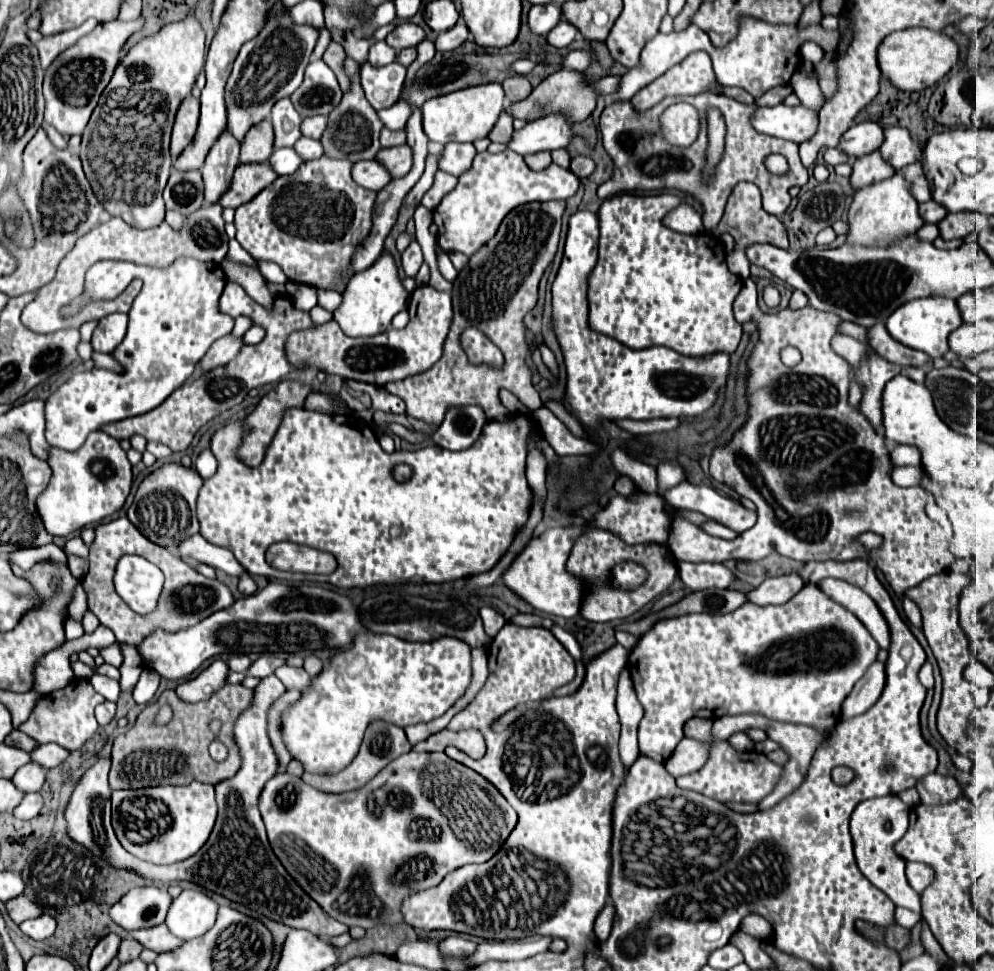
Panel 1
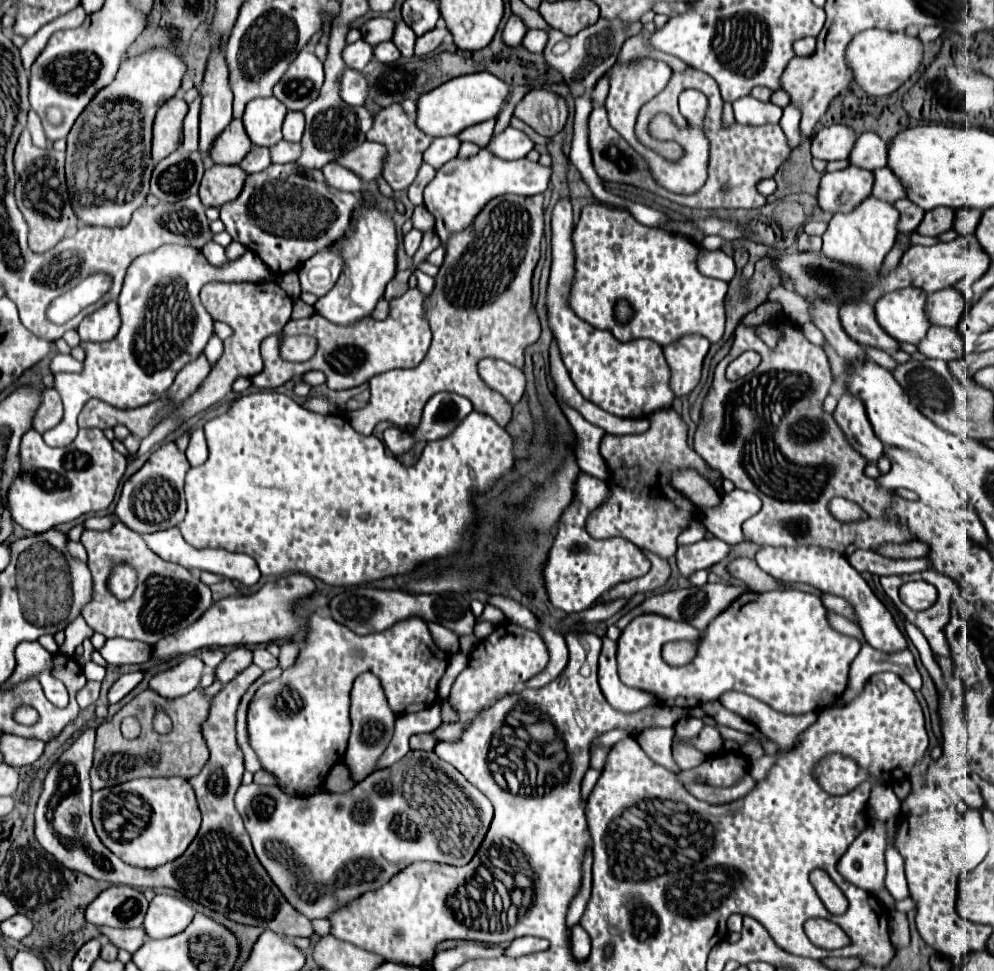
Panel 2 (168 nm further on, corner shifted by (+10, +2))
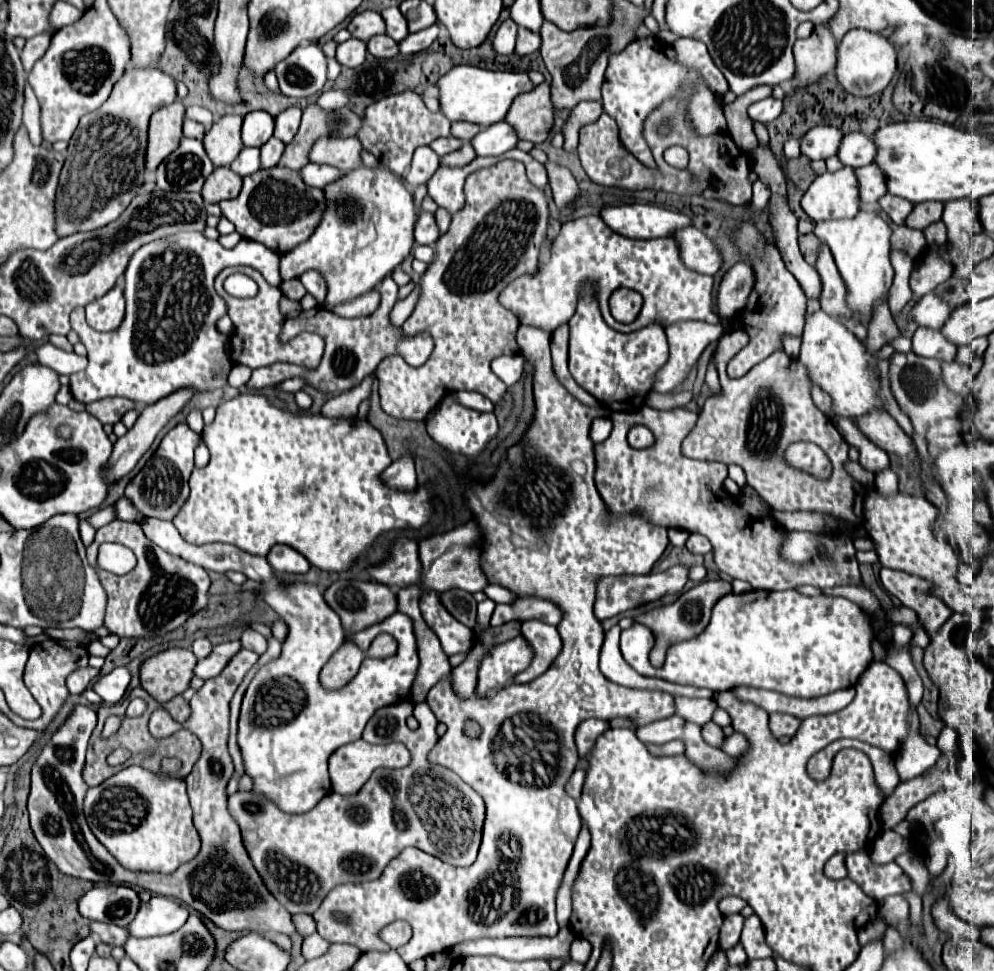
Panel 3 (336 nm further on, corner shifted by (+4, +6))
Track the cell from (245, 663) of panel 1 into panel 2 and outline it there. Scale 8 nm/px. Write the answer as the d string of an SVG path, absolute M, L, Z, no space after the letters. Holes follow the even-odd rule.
M207 648L201 652L201 660L205 662L205 666L211 668L215 668L221 662L221 658L225 658L225 652L221 648Z

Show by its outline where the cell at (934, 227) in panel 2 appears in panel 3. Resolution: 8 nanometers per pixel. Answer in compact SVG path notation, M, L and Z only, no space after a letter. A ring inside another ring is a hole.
M923 202L923 204L915 204L913 212L907 218L907 226L915 228L915 230L925 230L929 224L939 222L943 216L943 204L939 202Z

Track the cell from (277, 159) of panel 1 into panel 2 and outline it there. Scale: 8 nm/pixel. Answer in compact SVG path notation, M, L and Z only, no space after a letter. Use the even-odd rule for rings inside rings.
M253 146L251 152L239 162L239 166L241 166L247 174L261 172L261 170L265 170L269 164L271 164L271 160L269 160L269 148L261 148L261 146Z

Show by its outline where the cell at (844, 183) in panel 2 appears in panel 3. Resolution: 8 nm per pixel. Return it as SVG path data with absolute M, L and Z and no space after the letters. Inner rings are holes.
M853 168L825 172L805 192L801 206L813 222L827 218L853 218L859 212L859 180Z

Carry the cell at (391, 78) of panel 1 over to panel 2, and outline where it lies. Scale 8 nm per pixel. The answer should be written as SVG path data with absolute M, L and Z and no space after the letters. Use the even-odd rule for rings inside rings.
M345 70L341 76L341 100L349 106L361 106L367 98L367 80L363 74Z

